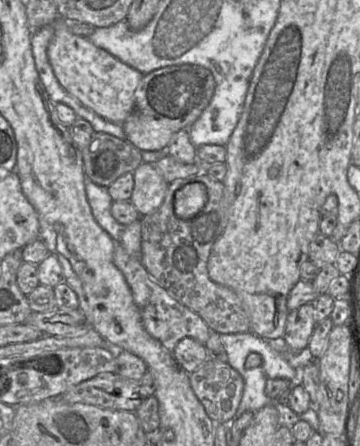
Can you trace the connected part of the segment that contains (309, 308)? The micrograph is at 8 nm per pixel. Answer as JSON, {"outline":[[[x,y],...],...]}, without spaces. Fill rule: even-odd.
{"outline":[[[307,303],[288,314],[283,339],[291,351],[303,351],[308,347],[315,328],[314,303]]]}

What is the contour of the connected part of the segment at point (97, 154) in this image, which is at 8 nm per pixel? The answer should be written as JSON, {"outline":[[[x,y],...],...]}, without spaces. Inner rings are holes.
{"outline":[[[94,132],[82,149],[84,172],[95,184],[109,188],[120,176],[142,163],[142,151],[126,139]]]}

